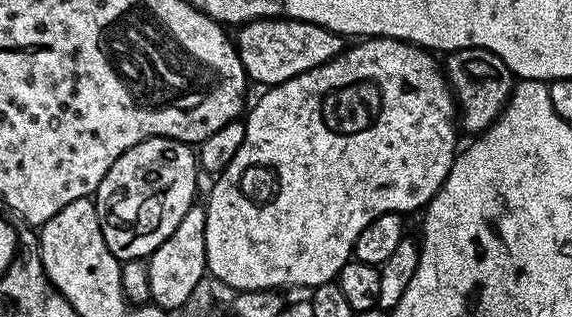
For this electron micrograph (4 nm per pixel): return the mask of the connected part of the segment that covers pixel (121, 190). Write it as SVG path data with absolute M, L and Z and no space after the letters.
M149 138L128 148L128 152L124 152L124 156L120 156L120 160L108 168L104 180L100 180L98 189L92 195L108 252L122 262L133 258L149 259L152 251L160 248L160 244L164 244L164 240L176 232L176 224L180 224L190 207L195 205L199 177L200 167L195 151L187 143L177 142L174 138Z

